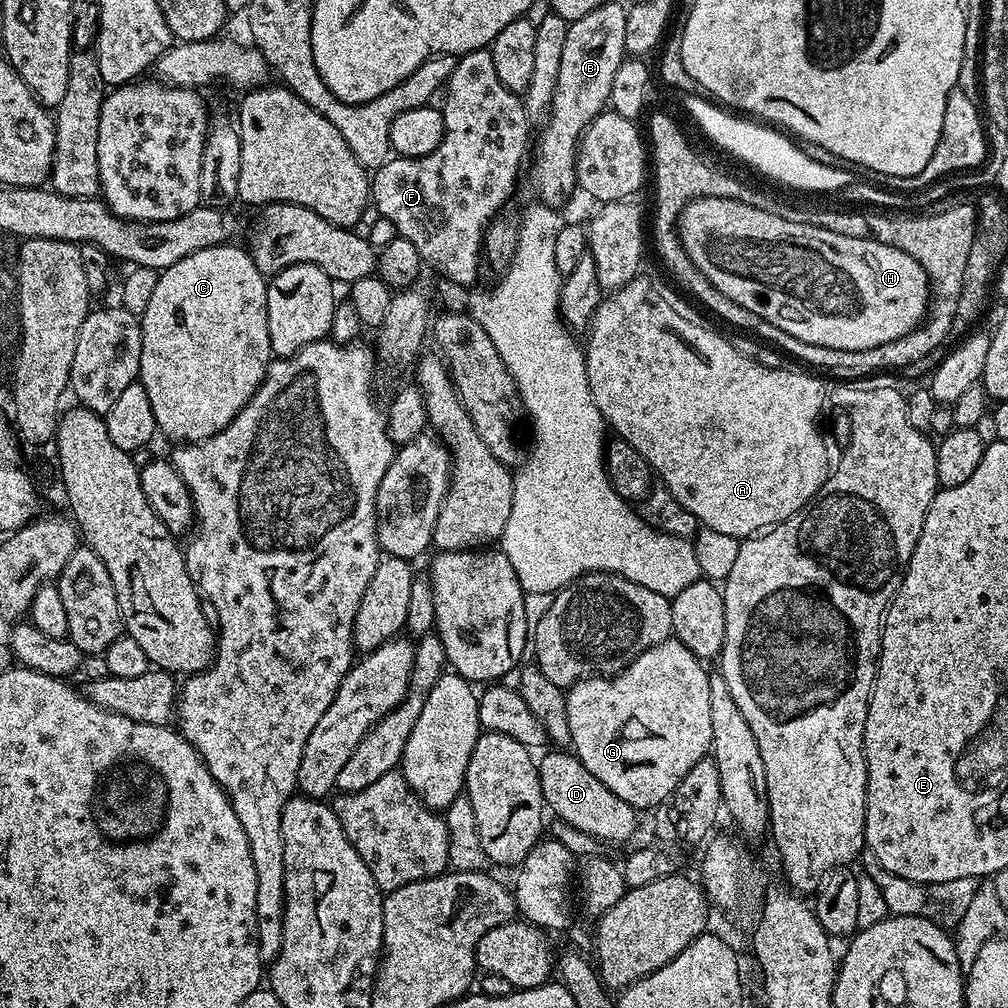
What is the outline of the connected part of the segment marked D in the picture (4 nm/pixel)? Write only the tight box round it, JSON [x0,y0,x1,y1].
[539,750,637,845]

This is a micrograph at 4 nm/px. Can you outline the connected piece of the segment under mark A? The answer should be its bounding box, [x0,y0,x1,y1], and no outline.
[586,278,830,538]

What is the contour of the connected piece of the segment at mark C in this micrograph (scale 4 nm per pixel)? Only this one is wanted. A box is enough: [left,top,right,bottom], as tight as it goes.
[139,243,274,442]

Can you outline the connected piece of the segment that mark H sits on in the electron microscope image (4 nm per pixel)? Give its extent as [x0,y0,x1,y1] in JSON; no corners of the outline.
[678,196,928,350]

